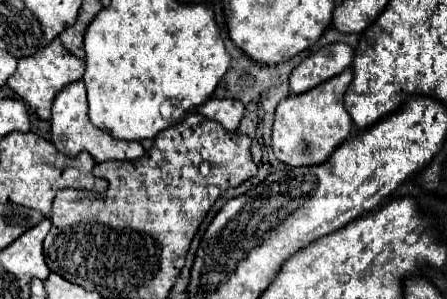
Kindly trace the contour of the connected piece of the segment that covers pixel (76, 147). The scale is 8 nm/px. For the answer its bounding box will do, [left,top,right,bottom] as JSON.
[51,82,145,162]

